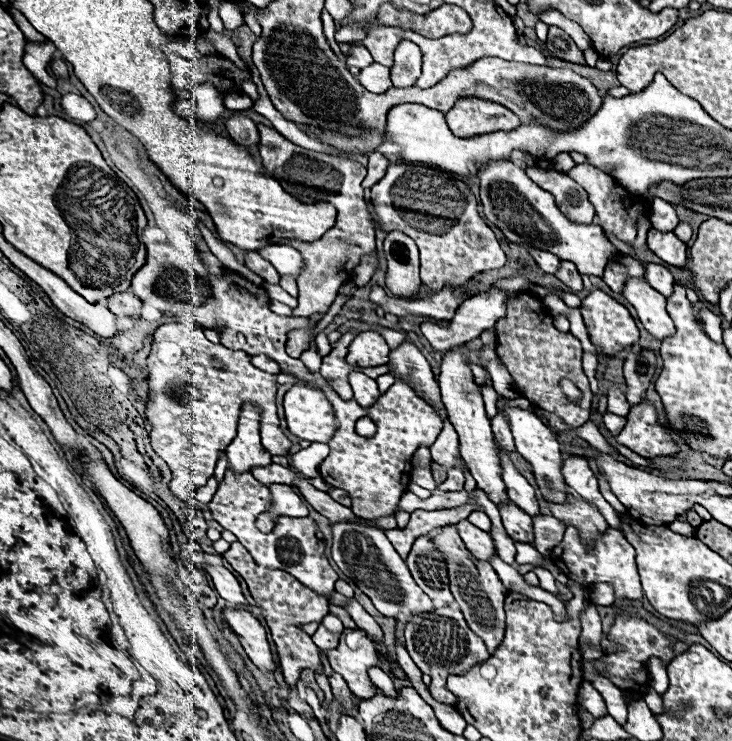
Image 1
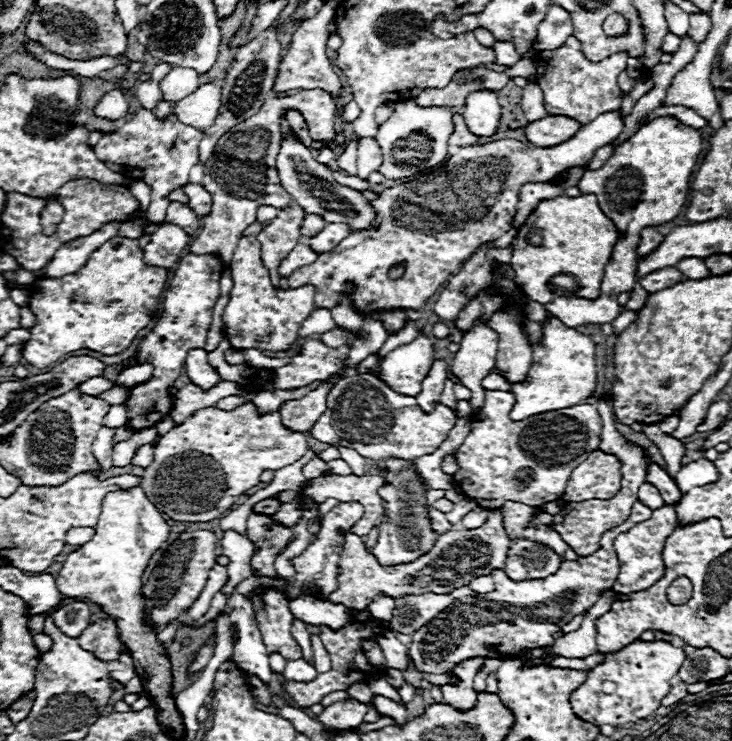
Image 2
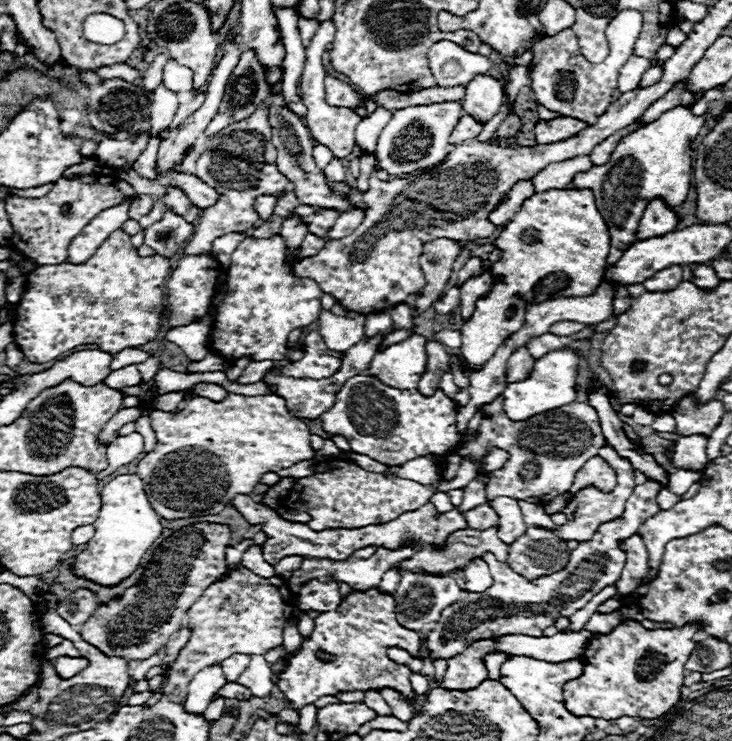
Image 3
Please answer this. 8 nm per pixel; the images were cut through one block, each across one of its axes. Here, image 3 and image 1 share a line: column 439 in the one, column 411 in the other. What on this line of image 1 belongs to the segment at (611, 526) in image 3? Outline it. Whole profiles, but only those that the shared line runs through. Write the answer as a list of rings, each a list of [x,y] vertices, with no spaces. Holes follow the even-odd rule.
[[[444,606],[434,612],[428,612],[428,616],[416,616],[406,624],[404,630],[406,638],[406,650],[410,652],[410,658],[414,664],[424,672],[430,674],[430,694],[434,700],[442,704],[456,704],[456,696],[446,690],[446,678],[450,674],[462,674],[468,672],[474,664],[480,664],[482,660],[490,658],[490,652],[486,650],[484,642],[466,626],[466,620],[462,612],[456,606]]]

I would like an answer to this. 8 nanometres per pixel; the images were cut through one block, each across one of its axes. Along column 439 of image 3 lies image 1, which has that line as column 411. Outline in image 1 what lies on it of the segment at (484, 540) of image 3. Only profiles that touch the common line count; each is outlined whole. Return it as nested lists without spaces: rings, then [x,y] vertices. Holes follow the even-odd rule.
[[[420,536],[408,558],[406,564],[416,580],[416,584],[434,600],[434,602],[444,602],[450,604],[454,602],[450,588],[448,588],[448,574],[446,574],[446,564],[444,556],[436,552],[428,536]]]

